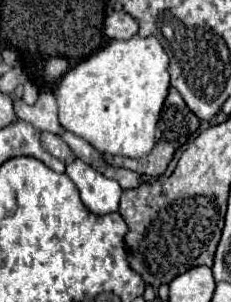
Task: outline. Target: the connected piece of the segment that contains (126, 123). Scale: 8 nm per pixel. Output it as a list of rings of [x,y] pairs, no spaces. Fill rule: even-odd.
[[[133,35],[127,41],[111,41],[101,51],[93,53],[91,57],[87,57],[85,61],[75,65],[61,77],[55,89],[61,125],[67,131],[83,137],[87,143],[91,143],[101,153],[123,155],[131,159],[147,155],[153,149],[159,113],[161,113],[161,107],[171,87],[169,83],[171,75],[167,67],[169,67],[169,57],[155,37]]]

